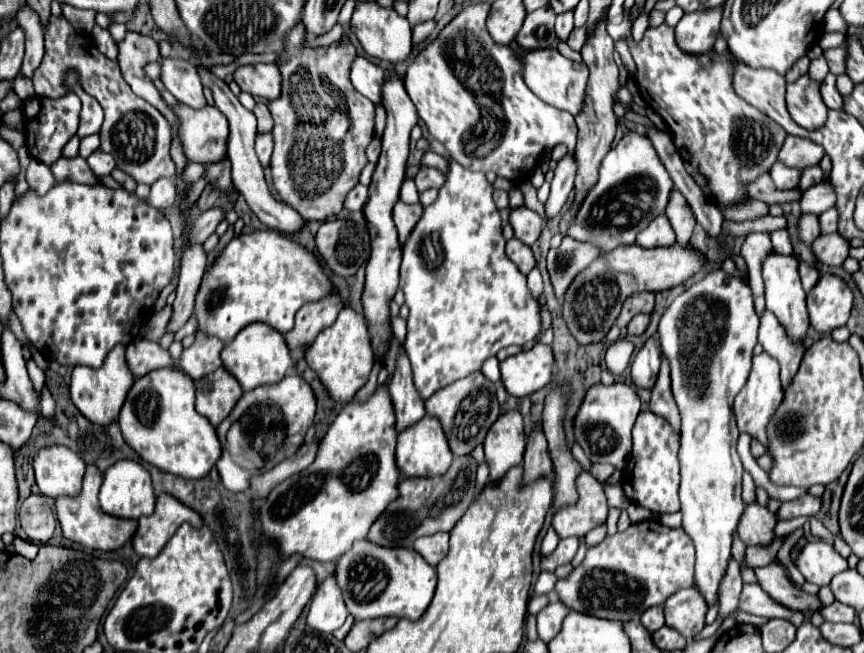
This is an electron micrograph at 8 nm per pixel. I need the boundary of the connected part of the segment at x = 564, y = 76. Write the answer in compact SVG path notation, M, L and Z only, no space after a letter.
M516 42L510 44L524 60L524 82L528 84L528 88L542 98L544 102L566 110L574 116L578 116L584 108L584 92L586 92L586 84L588 84L588 70L584 66L584 62L574 62L564 58L558 50L554 48L542 48L542 50L522 50L518 48Z

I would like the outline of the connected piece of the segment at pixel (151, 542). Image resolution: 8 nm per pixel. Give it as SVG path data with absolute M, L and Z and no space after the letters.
M160 494L156 498L156 510L152 516L142 516L138 520L138 530L134 534L132 546L138 556L154 558L162 552L168 540L174 536L180 524L190 522L194 528L202 526L202 516L192 508L186 508L178 498L170 494Z

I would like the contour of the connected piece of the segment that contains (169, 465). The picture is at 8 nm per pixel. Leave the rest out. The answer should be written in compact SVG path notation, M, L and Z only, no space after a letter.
M154 370L136 378L136 384L126 394L118 416L126 444L136 450L142 460L182 478L206 476L220 456L216 430L194 408L194 390L194 380L190 380L182 370Z

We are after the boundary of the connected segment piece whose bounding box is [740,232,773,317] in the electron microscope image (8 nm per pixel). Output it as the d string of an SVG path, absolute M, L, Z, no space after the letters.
M768 232L750 233L740 250L748 266L750 288L753 294L755 310L760 317L765 305L764 284L761 276L763 260L773 252Z

